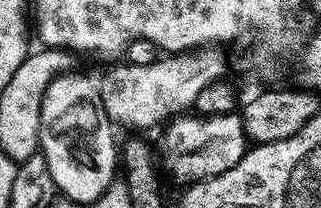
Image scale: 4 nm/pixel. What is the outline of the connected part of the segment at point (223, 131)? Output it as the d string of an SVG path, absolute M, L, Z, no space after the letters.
M237 113L188 117L175 117L165 127L167 130L162 134L162 158L160 154L163 171L166 169L181 184L193 184L220 176L220 172L228 172L228 168L240 164L248 149L248 139Z

